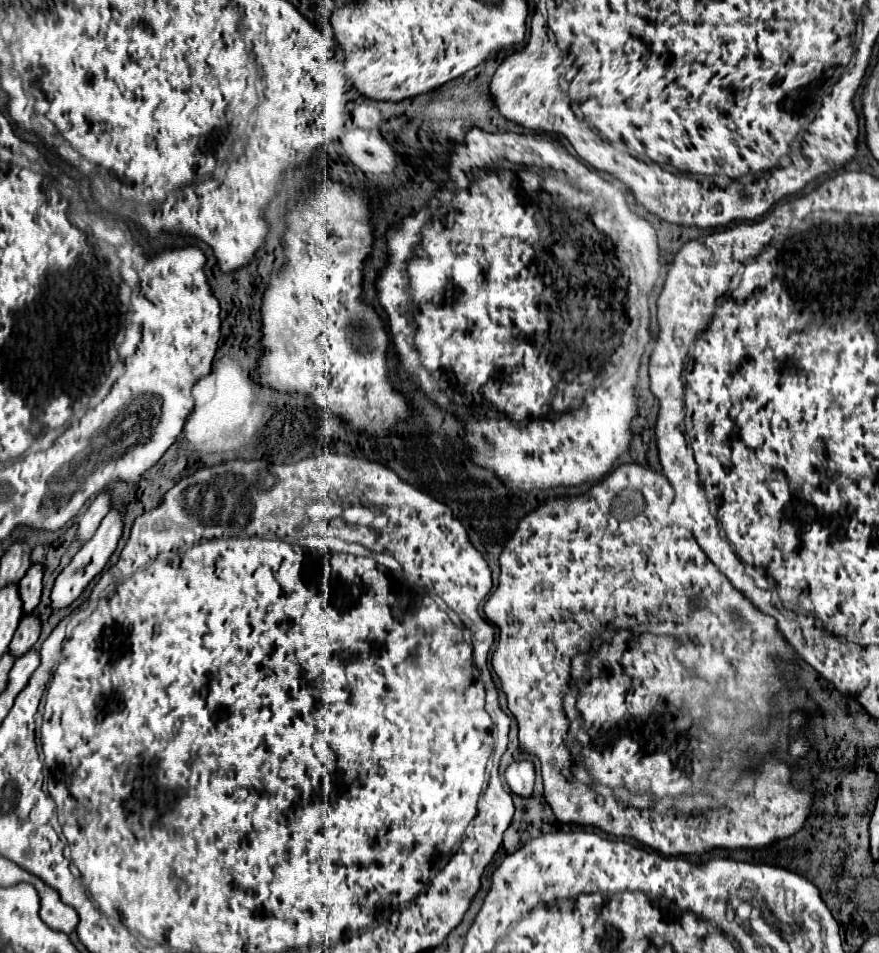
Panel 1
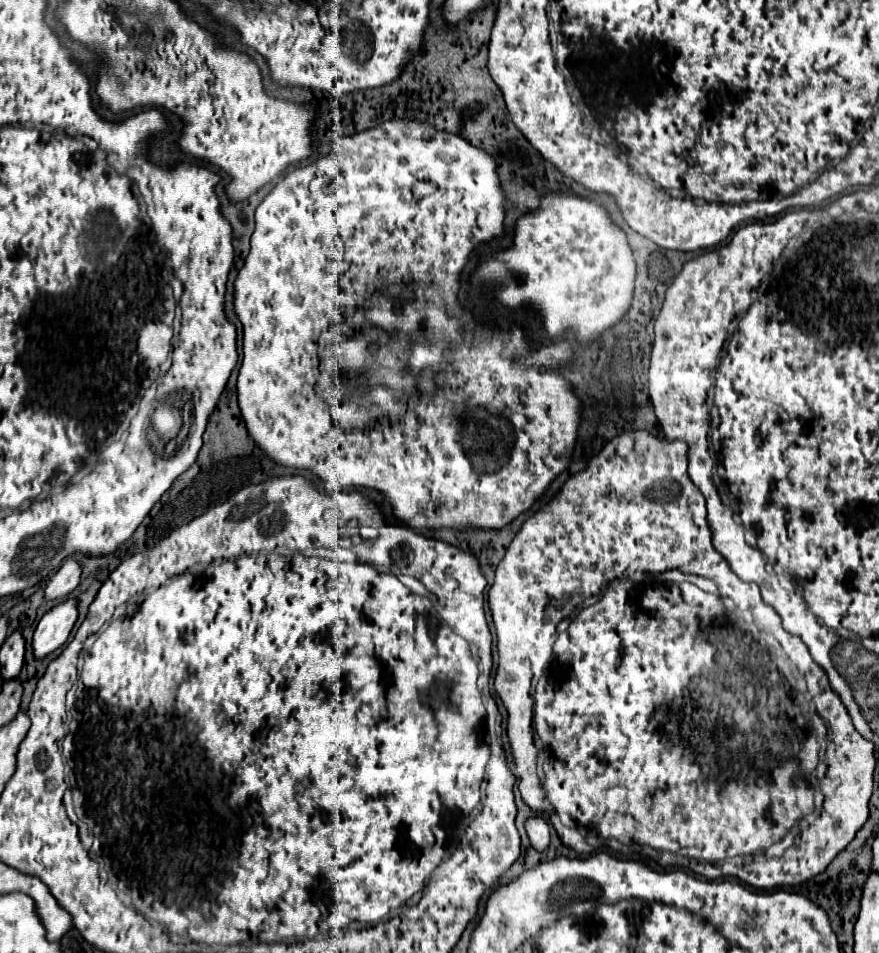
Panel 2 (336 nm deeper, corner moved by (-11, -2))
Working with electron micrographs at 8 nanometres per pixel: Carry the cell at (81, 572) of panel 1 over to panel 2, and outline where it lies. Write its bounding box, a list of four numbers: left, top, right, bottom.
[32,599,78,659]

